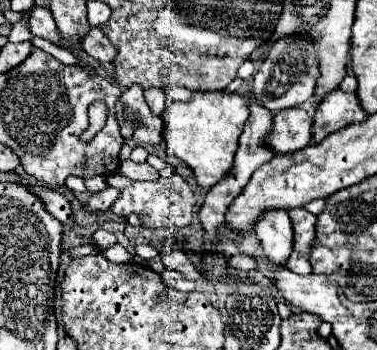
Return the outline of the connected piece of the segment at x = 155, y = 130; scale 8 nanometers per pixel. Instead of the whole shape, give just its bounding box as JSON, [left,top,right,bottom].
[115,84,163,146]

